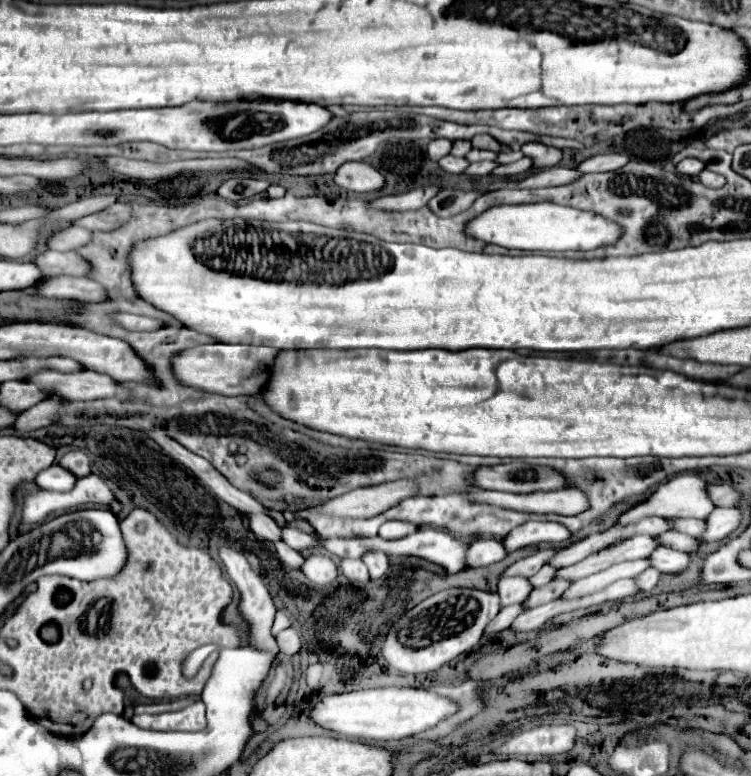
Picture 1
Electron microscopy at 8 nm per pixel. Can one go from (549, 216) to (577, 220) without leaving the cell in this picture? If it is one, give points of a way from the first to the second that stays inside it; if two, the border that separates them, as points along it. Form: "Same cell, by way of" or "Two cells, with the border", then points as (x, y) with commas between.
Same cell, by way of (563, 224)

